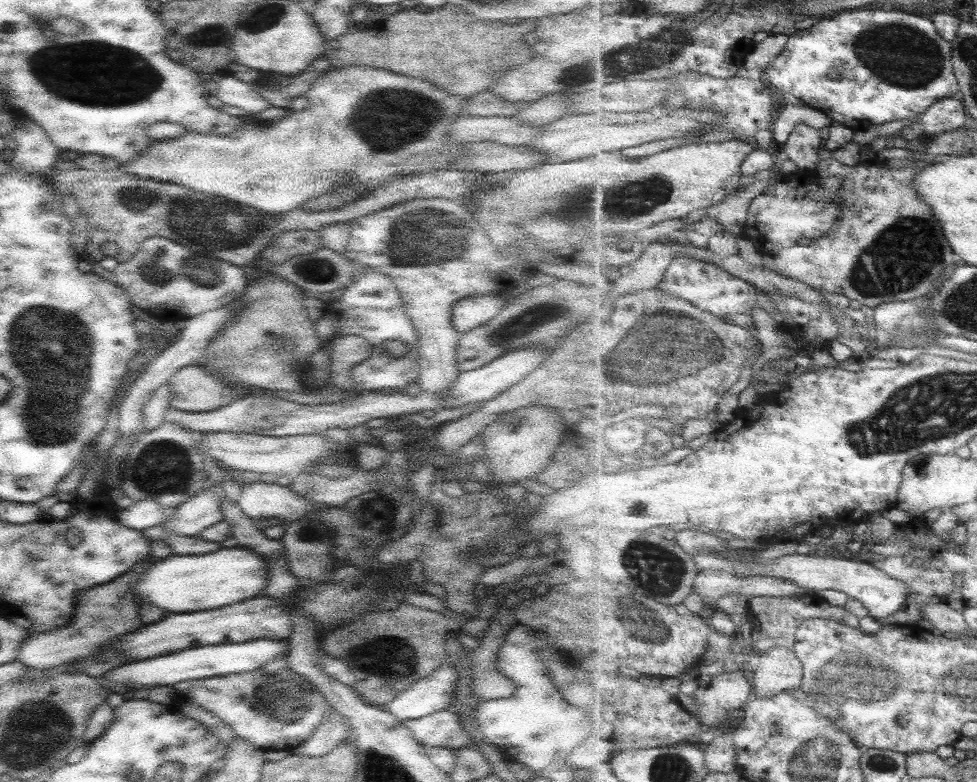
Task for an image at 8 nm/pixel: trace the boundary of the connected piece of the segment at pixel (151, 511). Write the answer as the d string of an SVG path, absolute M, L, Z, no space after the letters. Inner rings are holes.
M152 499L134 502L128 509L118 510L116 514L116 520L120 524L137 531L163 524L168 515L165 506Z

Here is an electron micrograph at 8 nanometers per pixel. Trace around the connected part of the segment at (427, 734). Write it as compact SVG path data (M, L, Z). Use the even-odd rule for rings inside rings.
M450 709L432 713L431 715L424 716L424 718L410 719L405 723L412 731L414 738L417 738L424 747L436 746L456 750L472 744L468 733L460 722L460 716L457 713L452 712Z

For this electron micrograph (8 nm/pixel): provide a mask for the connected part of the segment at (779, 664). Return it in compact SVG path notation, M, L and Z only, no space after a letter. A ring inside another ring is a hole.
M776 647L762 654L758 670L749 674L756 696L760 699L772 699L784 692L801 688L805 668L794 649Z

